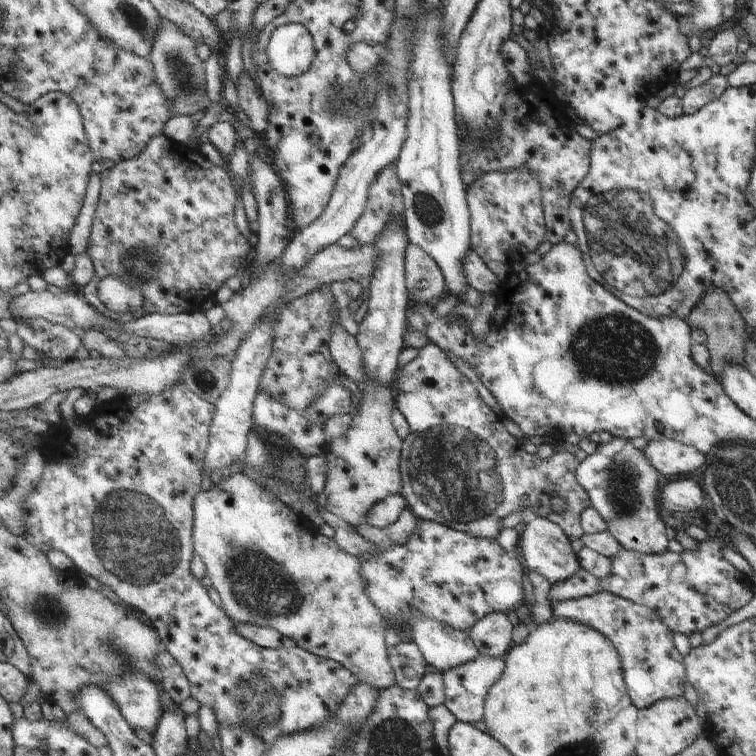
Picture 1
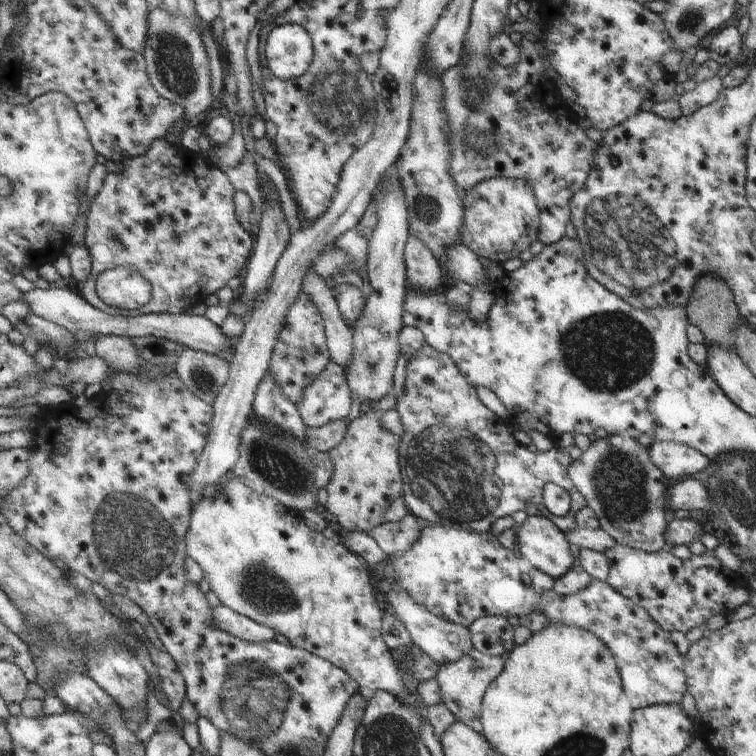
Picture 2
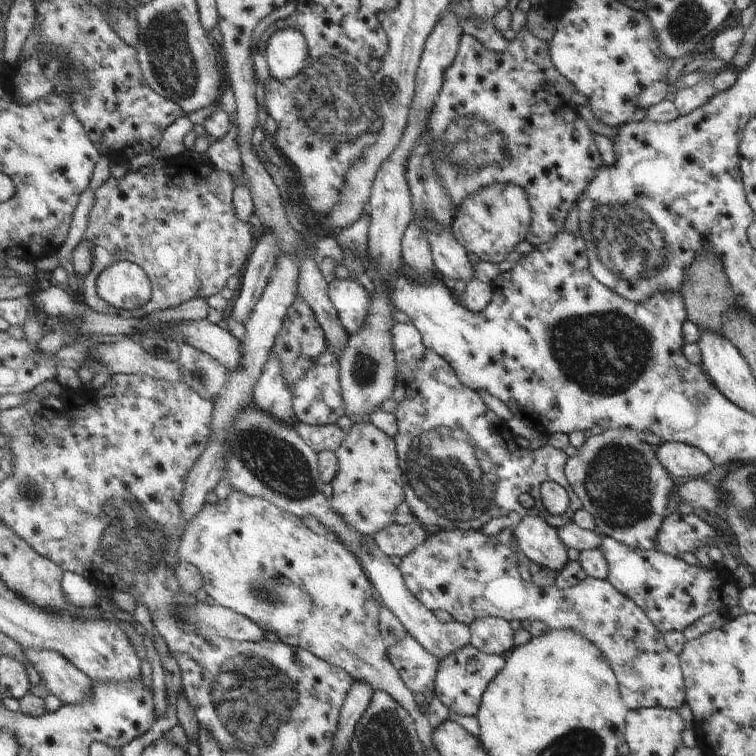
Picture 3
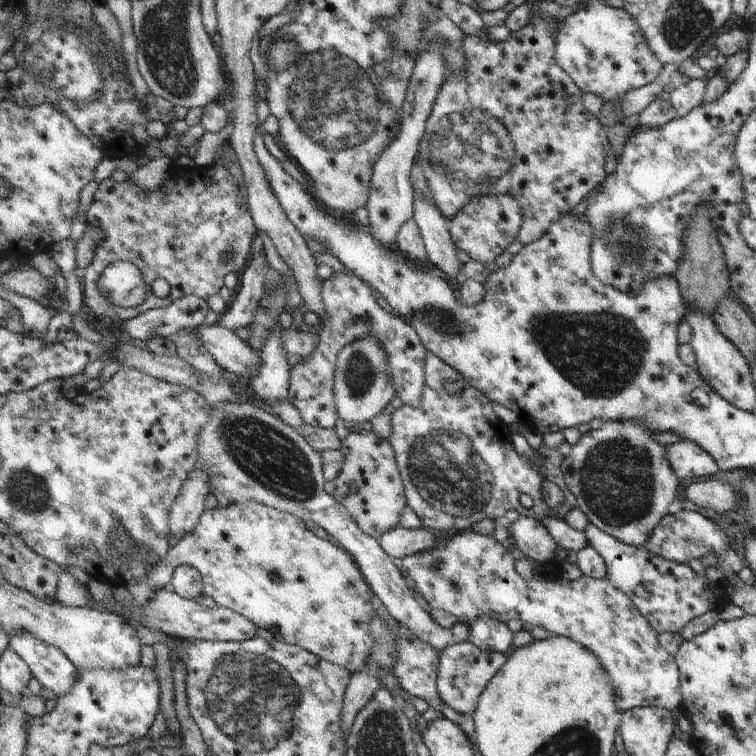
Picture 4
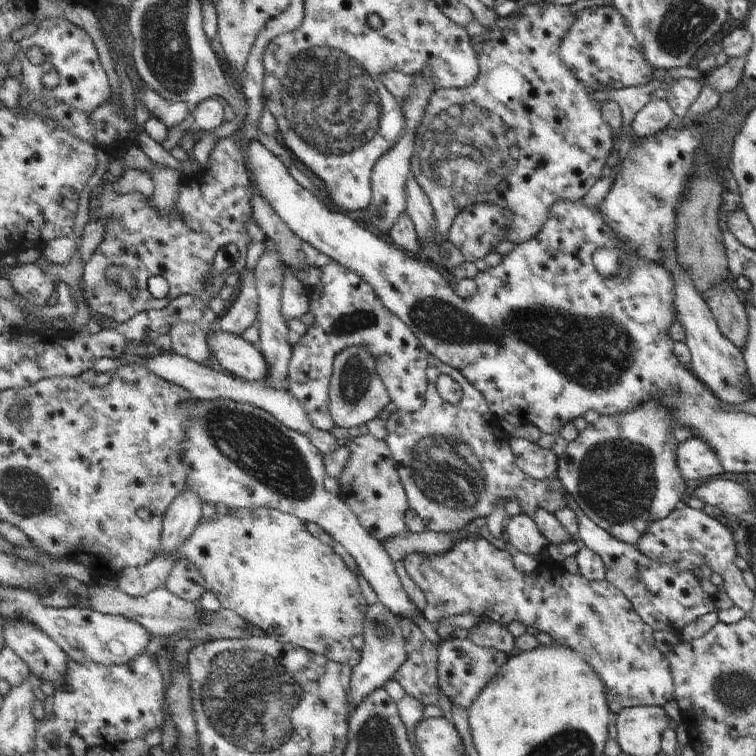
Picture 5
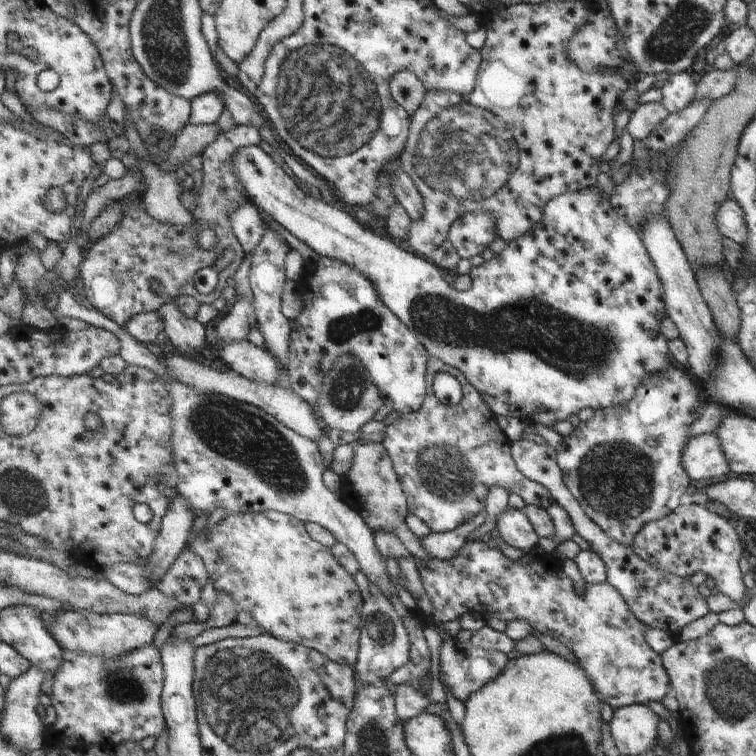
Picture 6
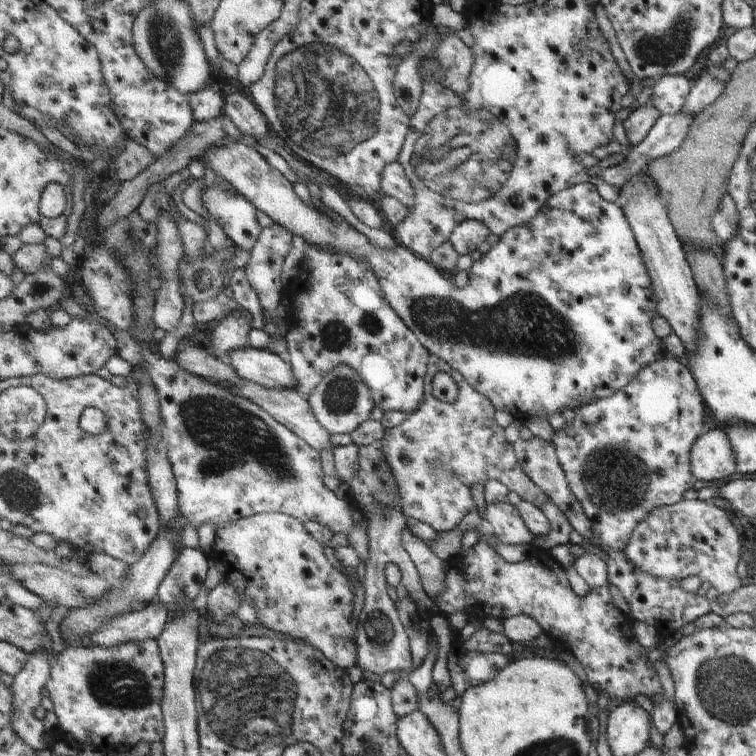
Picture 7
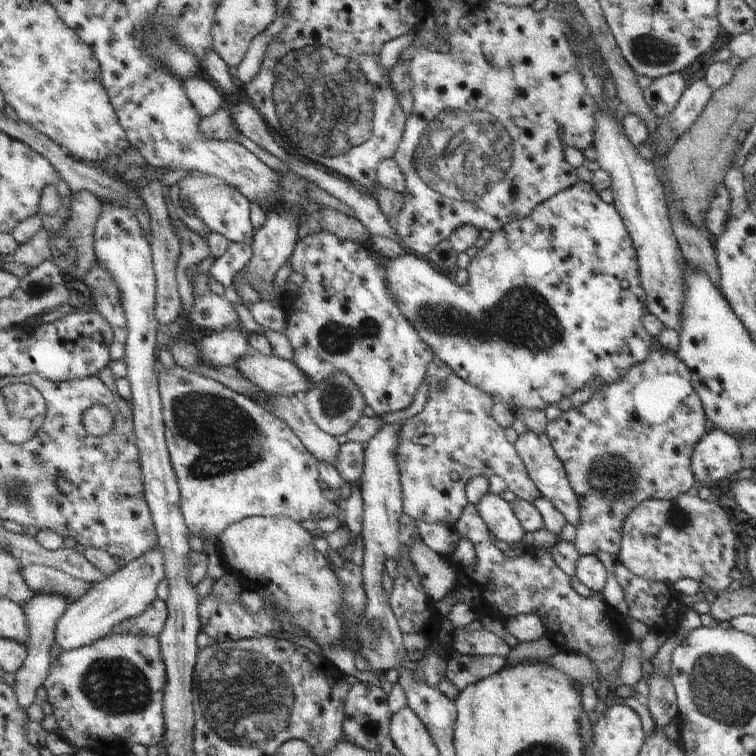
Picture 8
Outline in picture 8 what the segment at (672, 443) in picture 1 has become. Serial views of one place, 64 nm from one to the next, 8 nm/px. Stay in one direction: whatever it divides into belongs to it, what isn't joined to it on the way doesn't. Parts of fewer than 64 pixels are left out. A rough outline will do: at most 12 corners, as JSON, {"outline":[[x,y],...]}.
{"outline":[[708,428],[690,457],[698,482],[739,472],[736,438]]}

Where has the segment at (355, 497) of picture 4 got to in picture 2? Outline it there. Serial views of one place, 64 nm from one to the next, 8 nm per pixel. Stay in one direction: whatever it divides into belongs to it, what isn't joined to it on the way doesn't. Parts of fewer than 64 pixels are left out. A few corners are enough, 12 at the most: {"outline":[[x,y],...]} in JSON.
{"outline":[[363,408],[339,446],[326,513],[371,532],[404,493],[401,437]]}

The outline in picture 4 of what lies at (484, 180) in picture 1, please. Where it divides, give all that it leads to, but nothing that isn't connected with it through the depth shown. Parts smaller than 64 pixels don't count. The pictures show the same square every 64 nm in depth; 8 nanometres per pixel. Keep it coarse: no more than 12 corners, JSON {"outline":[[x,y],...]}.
{"outline":[[509,192],[475,196],[450,221],[455,246],[492,263],[525,214]]}

